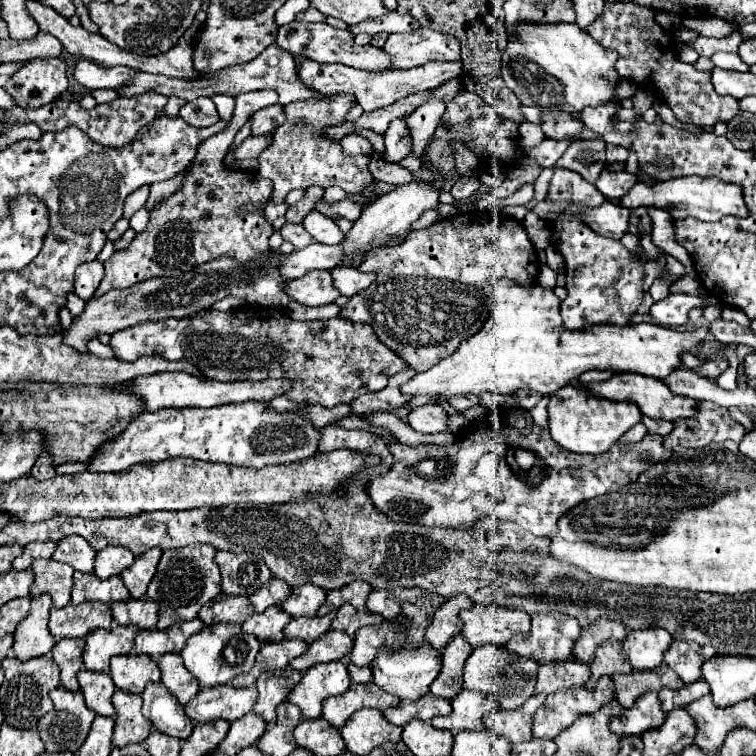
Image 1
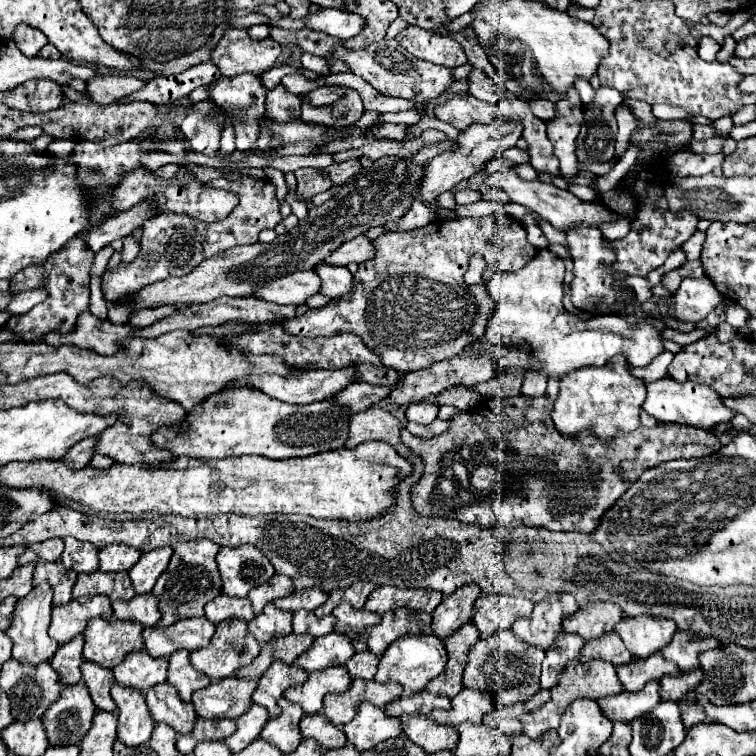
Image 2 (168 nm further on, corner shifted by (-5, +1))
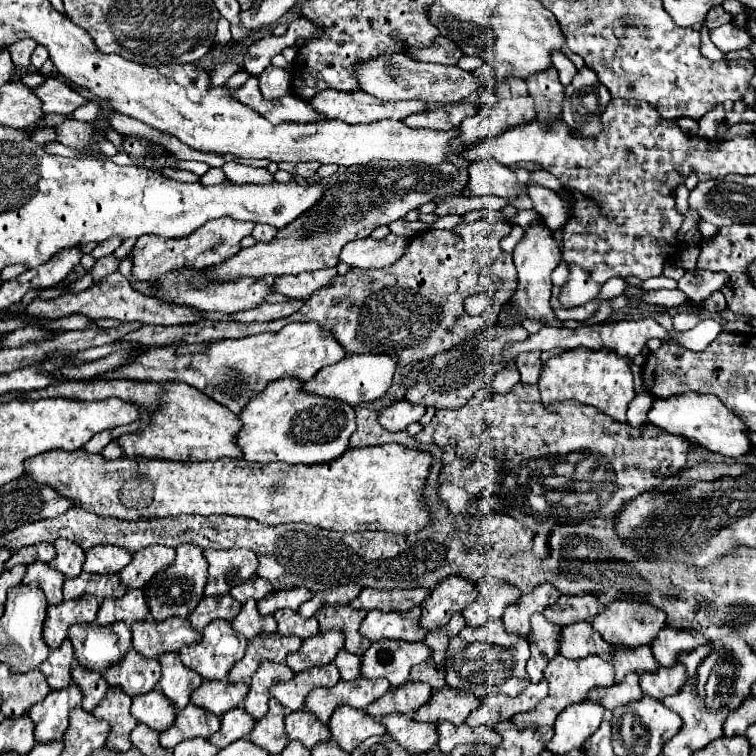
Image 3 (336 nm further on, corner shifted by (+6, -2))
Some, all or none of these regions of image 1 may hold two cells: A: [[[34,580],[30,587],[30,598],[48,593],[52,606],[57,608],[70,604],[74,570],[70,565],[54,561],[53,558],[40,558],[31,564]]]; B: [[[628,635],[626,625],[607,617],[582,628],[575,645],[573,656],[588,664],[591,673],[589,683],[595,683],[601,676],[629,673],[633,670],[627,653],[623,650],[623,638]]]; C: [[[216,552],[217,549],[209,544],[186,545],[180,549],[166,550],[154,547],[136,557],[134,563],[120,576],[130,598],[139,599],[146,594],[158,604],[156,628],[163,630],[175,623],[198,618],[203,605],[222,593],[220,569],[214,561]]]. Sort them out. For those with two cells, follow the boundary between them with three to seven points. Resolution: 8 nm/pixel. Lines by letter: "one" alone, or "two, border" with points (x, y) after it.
A: one
B: two, border (622, 641), (614, 637), (607, 638), (594, 651), (589, 664)
C: two, border (163, 550), (154, 574), (147, 585), (146, 593)

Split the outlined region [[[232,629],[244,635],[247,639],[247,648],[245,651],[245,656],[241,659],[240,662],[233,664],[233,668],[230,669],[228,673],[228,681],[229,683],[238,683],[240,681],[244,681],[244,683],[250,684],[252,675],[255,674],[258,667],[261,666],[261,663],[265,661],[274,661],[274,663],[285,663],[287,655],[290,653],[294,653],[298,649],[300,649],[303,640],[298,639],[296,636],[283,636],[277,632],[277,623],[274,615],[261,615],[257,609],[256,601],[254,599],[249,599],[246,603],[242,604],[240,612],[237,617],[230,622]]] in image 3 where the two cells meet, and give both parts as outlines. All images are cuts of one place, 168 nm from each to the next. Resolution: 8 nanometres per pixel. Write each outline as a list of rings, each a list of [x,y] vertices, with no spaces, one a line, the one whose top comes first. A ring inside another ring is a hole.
[[[249,599],[242,604],[237,617],[230,622],[232,629],[244,635],[247,642],[257,635],[273,634],[277,632],[277,623],[274,615],[261,615],[256,601]]]
[[[275,632],[273,634],[257,635],[256,638],[247,642],[247,648],[245,656],[240,662],[233,664],[233,668],[228,673],[229,683],[238,683],[244,681],[244,683],[250,684],[252,675],[255,674],[261,663],[265,661],[274,661],[274,663],[285,663],[287,655],[294,653],[300,649],[303,643],[302,639],[298,639],[296,636],[283,636],[280,633]]]

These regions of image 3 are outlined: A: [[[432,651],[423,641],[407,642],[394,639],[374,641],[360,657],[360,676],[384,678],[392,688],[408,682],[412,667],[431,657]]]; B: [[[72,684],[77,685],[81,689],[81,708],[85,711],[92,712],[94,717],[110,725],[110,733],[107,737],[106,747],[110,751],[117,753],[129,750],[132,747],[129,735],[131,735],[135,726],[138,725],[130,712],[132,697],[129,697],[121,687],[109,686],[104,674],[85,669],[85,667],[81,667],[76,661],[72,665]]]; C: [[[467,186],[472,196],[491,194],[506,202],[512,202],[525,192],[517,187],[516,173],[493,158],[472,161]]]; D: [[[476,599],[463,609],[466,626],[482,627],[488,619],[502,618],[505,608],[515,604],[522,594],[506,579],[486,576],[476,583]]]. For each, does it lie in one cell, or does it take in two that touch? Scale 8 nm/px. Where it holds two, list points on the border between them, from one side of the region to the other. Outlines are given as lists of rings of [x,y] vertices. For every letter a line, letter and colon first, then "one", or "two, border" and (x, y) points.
A: one
B: two, border (109, 686), (103, 698), (91, 711)
C: one
D: one

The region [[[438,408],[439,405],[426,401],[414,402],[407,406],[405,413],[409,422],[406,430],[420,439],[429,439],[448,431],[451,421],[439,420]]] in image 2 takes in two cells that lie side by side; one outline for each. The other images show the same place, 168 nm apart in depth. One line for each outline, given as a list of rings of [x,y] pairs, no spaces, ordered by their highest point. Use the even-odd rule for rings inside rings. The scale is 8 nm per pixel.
[[[414,402],[406,407],[406,418],[418,424],[432,424],[438,419],[438,408],[439,405],[432,404],[432,402]]]
[[[434,420],[432,424],[418,424],[417,422],[409,421],[408,425],[405,427],[410,434],[420,438],[429,439],[433,436],[443,434],[443,432],[448,431],[451,427],[450,420]]]

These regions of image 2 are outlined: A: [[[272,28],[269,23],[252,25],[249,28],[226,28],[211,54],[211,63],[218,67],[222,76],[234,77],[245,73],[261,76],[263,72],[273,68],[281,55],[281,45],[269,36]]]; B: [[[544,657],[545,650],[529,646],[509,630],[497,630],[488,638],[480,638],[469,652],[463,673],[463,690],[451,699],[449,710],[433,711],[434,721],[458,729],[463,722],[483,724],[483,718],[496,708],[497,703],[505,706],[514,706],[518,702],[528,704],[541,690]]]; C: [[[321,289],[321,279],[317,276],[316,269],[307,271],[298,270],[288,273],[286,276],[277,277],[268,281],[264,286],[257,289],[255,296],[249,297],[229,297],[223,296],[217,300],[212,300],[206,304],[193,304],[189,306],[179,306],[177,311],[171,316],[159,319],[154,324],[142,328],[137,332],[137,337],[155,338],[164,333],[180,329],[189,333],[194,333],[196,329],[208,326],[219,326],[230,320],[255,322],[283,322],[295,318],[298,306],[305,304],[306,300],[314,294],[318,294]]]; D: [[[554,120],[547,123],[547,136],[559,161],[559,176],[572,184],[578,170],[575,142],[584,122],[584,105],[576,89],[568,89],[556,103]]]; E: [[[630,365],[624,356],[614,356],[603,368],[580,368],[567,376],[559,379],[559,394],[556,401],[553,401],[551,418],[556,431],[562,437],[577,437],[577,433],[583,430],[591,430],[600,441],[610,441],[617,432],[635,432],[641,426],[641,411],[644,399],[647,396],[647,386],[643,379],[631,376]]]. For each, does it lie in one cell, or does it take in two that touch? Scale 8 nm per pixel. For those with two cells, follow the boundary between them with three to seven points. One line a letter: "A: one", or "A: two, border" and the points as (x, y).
A: two, border (248, 28), (247, 33), (253, 39), (262, 39), (268, 36)
B: two, border (463, 687), (485, 690), (496, 703)
C: two, border (254, 296), (278, 304), (290, 304), (296, 307)
D: one
E: one

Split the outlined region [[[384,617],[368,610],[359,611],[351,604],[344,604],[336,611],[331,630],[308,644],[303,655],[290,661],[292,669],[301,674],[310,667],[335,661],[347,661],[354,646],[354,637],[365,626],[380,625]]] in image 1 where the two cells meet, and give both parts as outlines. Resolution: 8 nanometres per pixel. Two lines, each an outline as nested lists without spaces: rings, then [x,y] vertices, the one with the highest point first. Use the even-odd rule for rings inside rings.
[[[344,604],[336,611],[335,619],[331,625],[331,630],[346,633],[351,640],[359,629],[365,626],[380,625],[384,617],[368,610],[359,611],[351,604]]]
[[[329,630],[316,641],[308,644],[307,651],[290,661],[290,666],[304,674],[310,667],[315,665],[341,660],[347,661],[353,646],[354,640],[351,640],[351,637],[348,637],[346,633]]]

